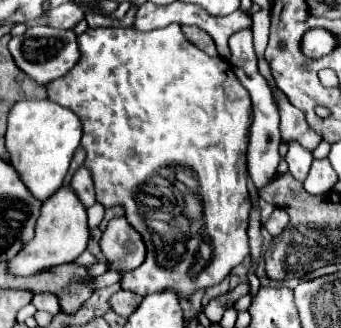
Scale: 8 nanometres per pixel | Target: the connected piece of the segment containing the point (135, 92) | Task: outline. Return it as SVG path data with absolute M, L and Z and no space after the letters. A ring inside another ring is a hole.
M169 24L165 28L157 28L151 32L135 32L133 28L99 28L99 30L87 28L87 32L79 36L79 50L81 50L79 64L65 76L49 82L47 92L49 92L49 100L55 100L57 104L67 106L77 116L81 116L81 122L83 122L81 146L87 152L85 166L89 166L89 170L93 172L97 202L101 202L107 208L115 204L123 204L129 224L143 236L147 244L145 262L121 278L121 288L131 290L139 296L147 296L149 292L159 292L165 288L179 292L179 286L187 286L187 296L189 296L199 288L209 288L209 286L219 284L235 266L239 266L249 256L247 226L249 226L249 214L251 214L251 200L249 200L249 190L247 190L247 140L249 140L249 128L253 122L249 92L237 80L227 60L219 56L211 58L199 48L195 48L183 36L179 24ZM147 208L165 208L165 210L155 210L153 216L147 216L151 214L147 212Z

